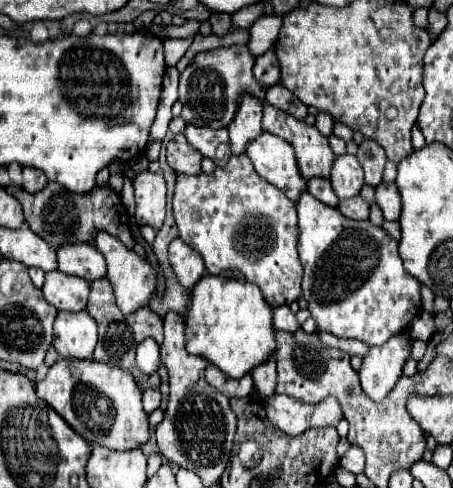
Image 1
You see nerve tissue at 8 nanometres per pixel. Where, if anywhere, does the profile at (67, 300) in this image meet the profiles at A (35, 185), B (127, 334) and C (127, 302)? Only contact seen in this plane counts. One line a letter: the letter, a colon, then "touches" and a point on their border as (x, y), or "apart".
A: apart
B: touches (88, 295)
C: apart

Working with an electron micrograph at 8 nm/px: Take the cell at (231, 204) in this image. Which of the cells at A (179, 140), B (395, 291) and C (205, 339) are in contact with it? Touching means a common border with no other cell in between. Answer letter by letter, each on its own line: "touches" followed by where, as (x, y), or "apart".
A: touches (189, 174)
B: touches (297, 249)
C: touches (246, 280)

